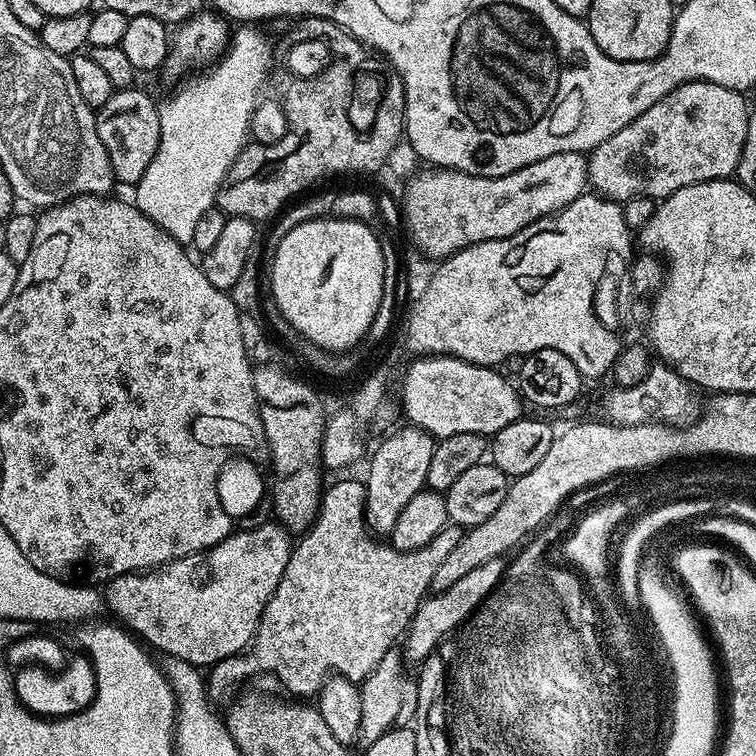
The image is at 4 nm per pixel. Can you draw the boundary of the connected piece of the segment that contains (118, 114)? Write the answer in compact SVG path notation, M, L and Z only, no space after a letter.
M139 86L118 88L112 97L96 112L96 129L102 146L110 158L113 177L128 186L135 186L146 174L146 166L154 162L160 141L160 109L157 101L152 101Z

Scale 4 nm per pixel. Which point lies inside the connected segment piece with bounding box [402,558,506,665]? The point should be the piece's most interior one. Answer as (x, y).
(440, 613)

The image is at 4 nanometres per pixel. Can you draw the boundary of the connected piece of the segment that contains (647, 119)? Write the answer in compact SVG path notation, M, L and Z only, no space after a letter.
M692 80L678 86L662 102L640 114L629 126L594 148L588 159L588 181L591 189L609 200L623 202L632 197L663 198L682 190L682 186L694 186L707 180L727 180L739 169L742 150L746 146L748 113L745 93L726 90L726 86L711 84L705 80Z

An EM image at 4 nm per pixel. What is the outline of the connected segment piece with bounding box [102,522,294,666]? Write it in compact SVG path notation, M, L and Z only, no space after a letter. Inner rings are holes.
M271 522L258 526L257 528L241 527L239 530L233 530L222 542L218 542L214 546L210 546L201 552L195 552L189 556L171 560L168 564L161 564L159 568L150 568L142 572L127 572L121 576L115 576L114 579L107 581L102 595L107 611L112 611L113 614L117 616L113 617L115 617L123 627L139 637L145 645L155 649L157 653L185 659L186 662L197 666L211 666L231 656L239 656L240 653L245 651L248 645L251 644L252 639L256 637L258 622L266 610L266 602L270 602L274 590L278 590L278 582L282 582L282 570L286 570L286 562L290 562L290 554L292 553L293 547L293 537L290 535L288 529L279 522Z

